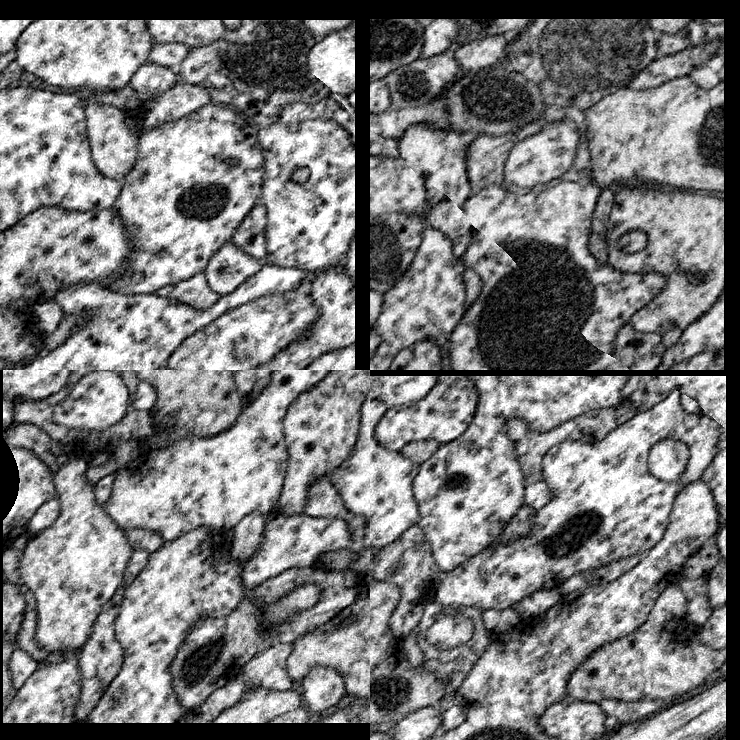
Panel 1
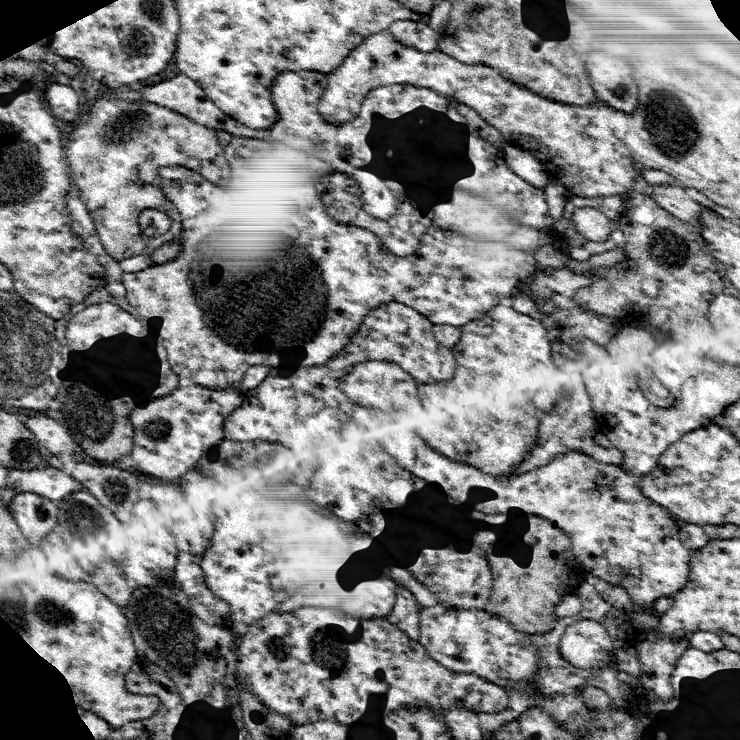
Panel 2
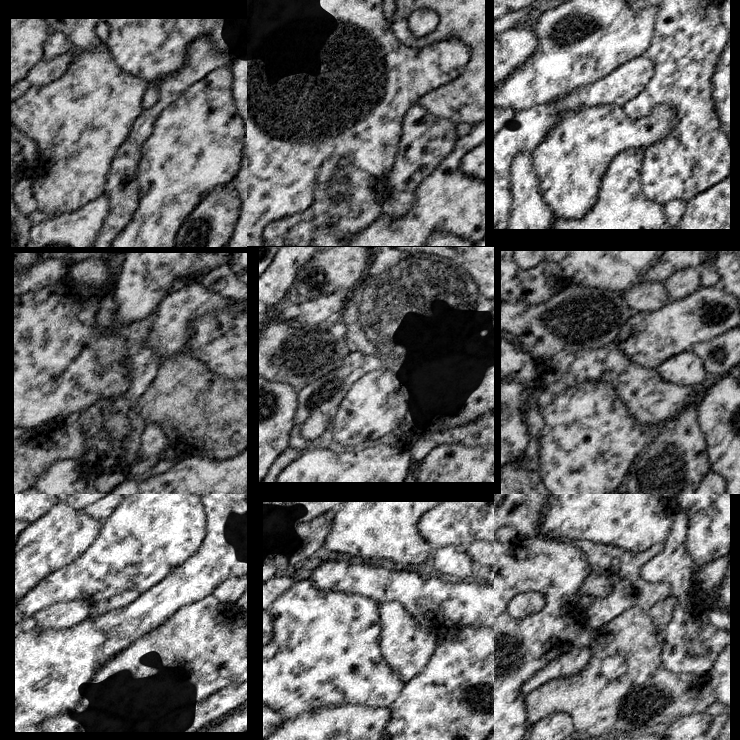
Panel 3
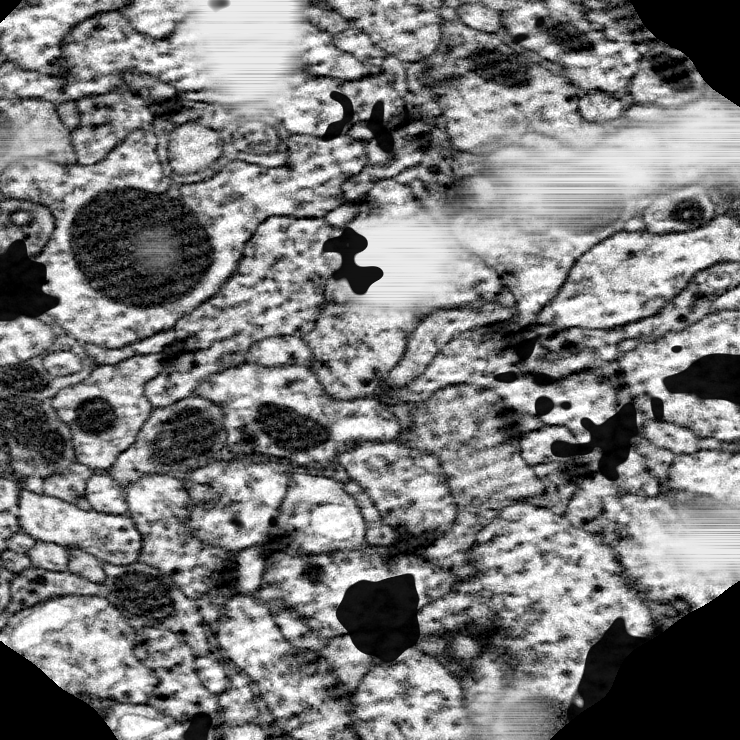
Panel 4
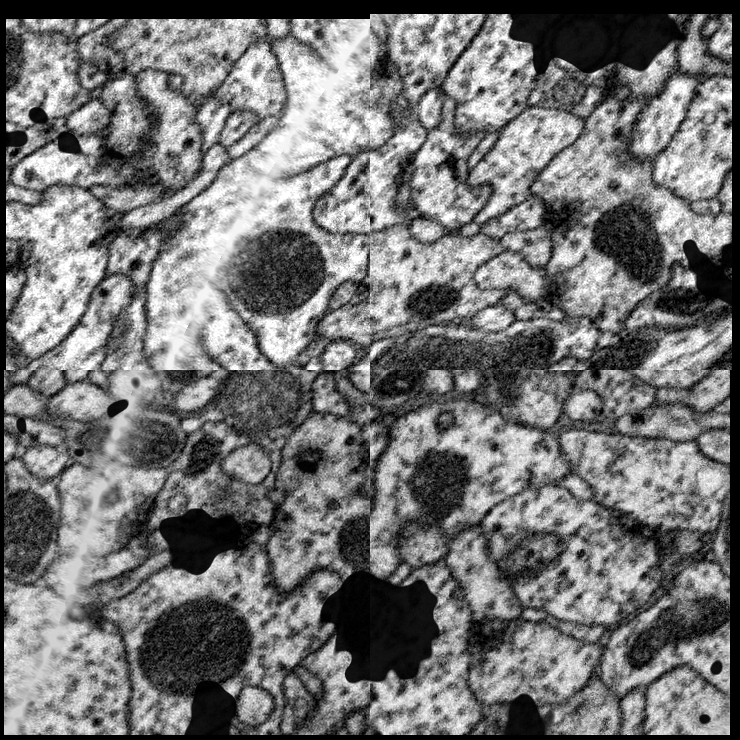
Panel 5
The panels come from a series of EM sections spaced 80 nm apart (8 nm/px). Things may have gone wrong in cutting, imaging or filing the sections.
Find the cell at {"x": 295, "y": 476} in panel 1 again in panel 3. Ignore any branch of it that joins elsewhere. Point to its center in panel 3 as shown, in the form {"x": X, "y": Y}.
{"x": 571, "y": 163}

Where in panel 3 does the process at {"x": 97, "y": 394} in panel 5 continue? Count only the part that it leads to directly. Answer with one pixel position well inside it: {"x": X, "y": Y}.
{"x": 650, "y": 339}

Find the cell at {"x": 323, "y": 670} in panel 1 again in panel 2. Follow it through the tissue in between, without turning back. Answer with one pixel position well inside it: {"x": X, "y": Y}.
{"x": 728, "y": 312}

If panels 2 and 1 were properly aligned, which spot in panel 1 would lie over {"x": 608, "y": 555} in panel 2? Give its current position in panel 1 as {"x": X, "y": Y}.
{"x": 170, "y": 458}

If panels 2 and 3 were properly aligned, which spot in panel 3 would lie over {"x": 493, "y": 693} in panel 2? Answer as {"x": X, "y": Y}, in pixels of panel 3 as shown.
{"x": 117, "y": 323}

